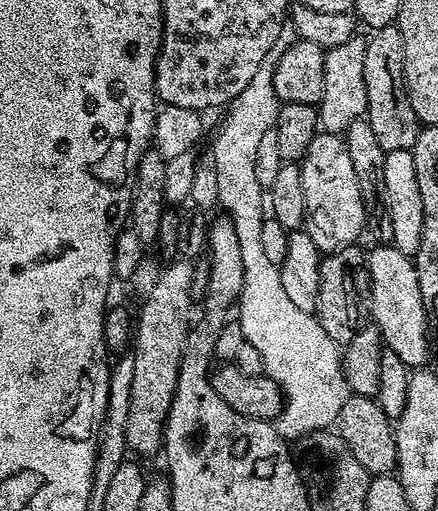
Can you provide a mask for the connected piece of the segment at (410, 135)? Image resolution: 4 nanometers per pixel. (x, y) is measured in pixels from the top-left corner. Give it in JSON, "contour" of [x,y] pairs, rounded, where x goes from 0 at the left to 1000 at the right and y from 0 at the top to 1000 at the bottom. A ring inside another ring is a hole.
{"contour":[[[909,45],[870,51],[838,70],[833,90],[833,168],[838,170],[836,235],[852,256],[861,278],[884,299],[897,294],[938,292],[957,268],[959,239],[952,223],[943,223],[943,207],[934,200],[929,162],[925,160],[925,82],[916,74]]]}

